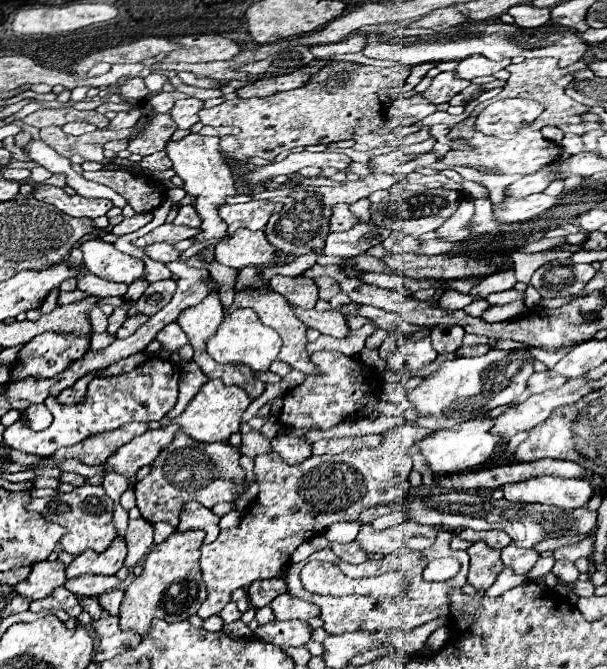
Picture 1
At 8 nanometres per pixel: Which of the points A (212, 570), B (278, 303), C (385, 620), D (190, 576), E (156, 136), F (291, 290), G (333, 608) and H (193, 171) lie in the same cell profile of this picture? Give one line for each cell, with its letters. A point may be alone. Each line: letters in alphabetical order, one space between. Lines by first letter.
A
B
C G
D
E
F
H

